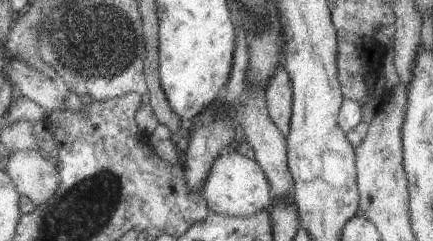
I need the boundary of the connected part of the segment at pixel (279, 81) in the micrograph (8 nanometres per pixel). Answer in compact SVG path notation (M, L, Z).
M276 64L271 76L267 79L265 100L269 119L285 137L289 130L292 90L287 71L282 64Z

